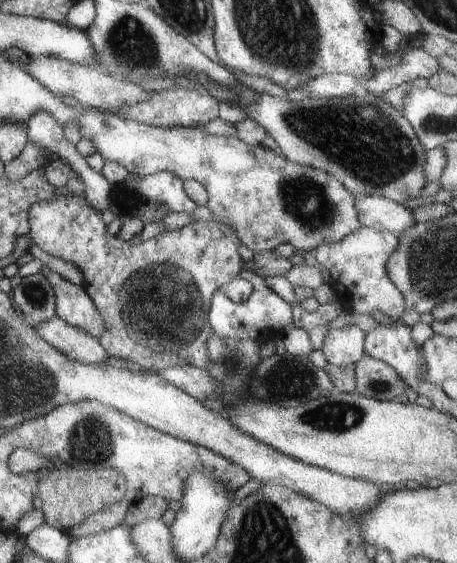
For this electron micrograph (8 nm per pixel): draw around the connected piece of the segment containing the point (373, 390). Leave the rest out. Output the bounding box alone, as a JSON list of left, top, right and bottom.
[353,355,407,403]

